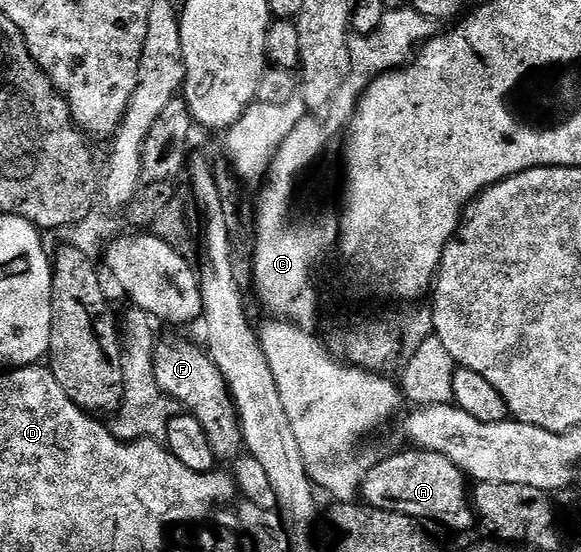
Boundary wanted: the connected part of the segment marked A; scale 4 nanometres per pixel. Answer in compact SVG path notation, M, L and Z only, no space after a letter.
M406 448L406 453L393 453L374 464L361 483L364 504L376 509L399 511L422 522L438 521L449 529L469 529L475 525L475 513L467 498L467 478L447 455L435 451Z

